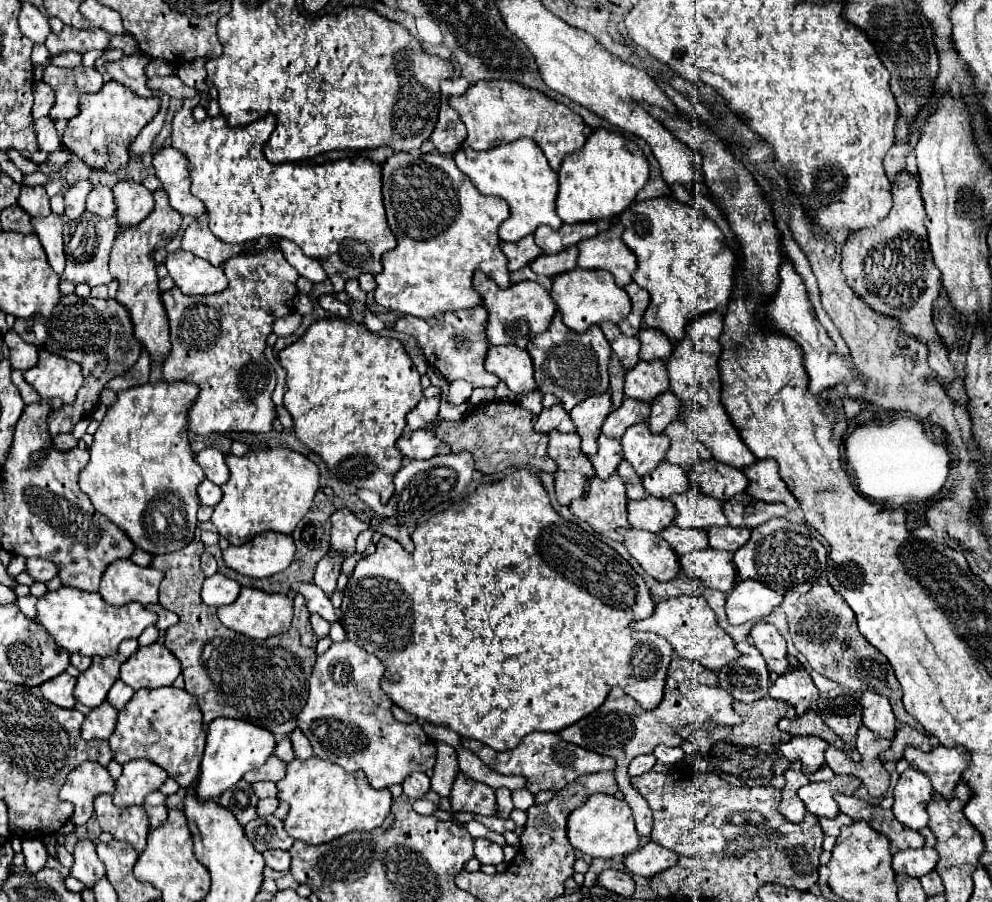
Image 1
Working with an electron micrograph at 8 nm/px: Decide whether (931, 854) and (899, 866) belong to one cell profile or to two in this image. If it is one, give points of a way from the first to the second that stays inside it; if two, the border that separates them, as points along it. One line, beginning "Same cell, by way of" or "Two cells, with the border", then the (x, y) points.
Same cell, by way of (928, 863), (919, 856), (904, 856)

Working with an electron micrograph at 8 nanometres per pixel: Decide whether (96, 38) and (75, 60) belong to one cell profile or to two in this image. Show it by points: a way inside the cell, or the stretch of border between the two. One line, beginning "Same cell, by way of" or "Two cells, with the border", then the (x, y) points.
Two cells, with the border (51, 58), (58, 56), (63, 52), (70, 51), (81, 53), (83, 55)

